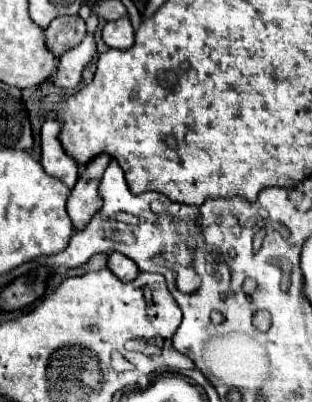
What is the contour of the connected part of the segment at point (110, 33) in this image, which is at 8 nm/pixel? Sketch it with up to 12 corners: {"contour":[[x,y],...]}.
{"contour":[[130,19],[110,21],[102,39],[112,49],[130,49],[134,29]]}

